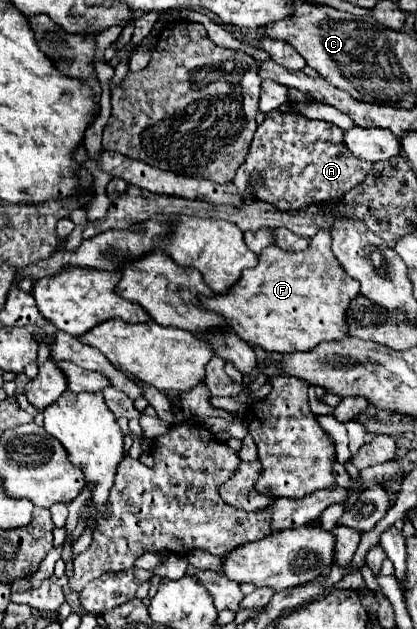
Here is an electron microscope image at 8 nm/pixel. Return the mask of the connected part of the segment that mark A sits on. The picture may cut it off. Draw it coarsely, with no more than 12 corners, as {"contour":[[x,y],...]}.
{"contour":[[273,110],[235,174],[247,200],[325,202],[371,172],[345,130]]}

